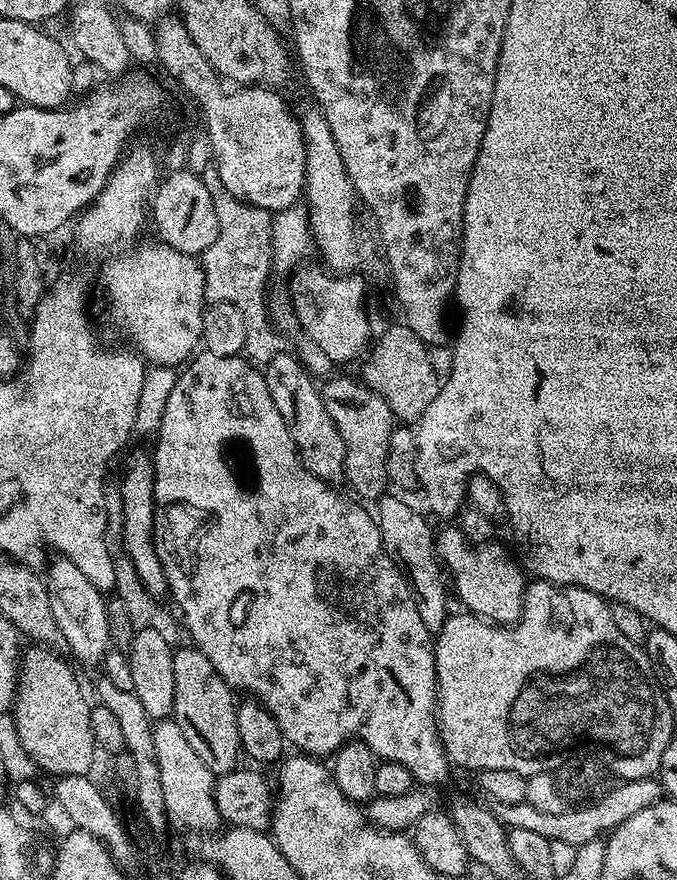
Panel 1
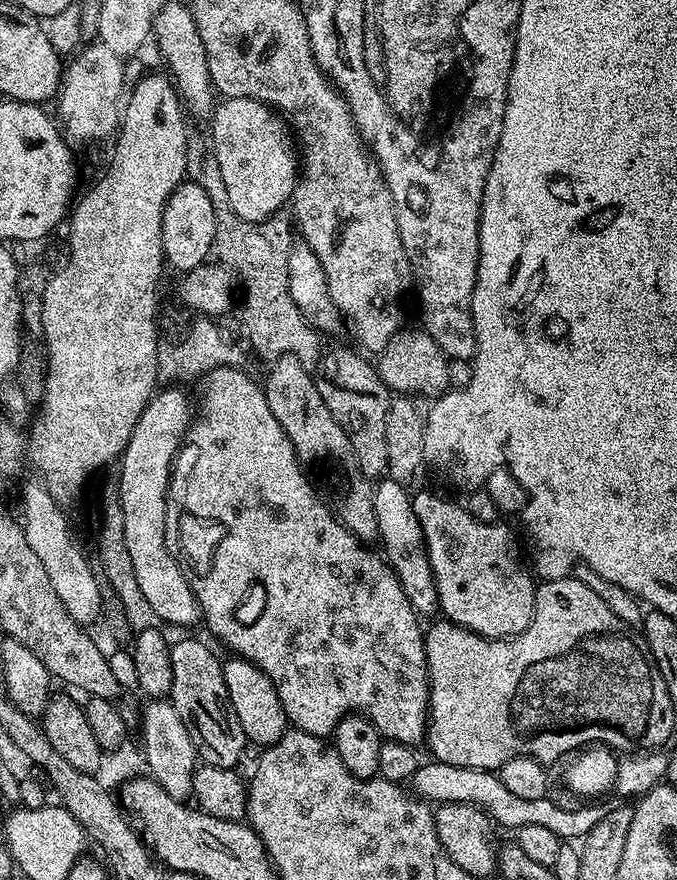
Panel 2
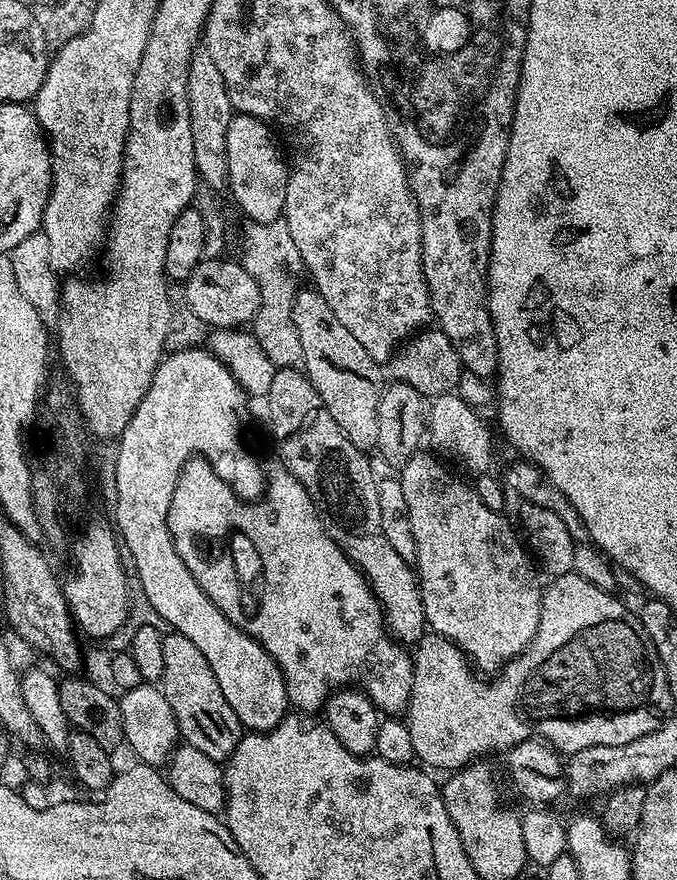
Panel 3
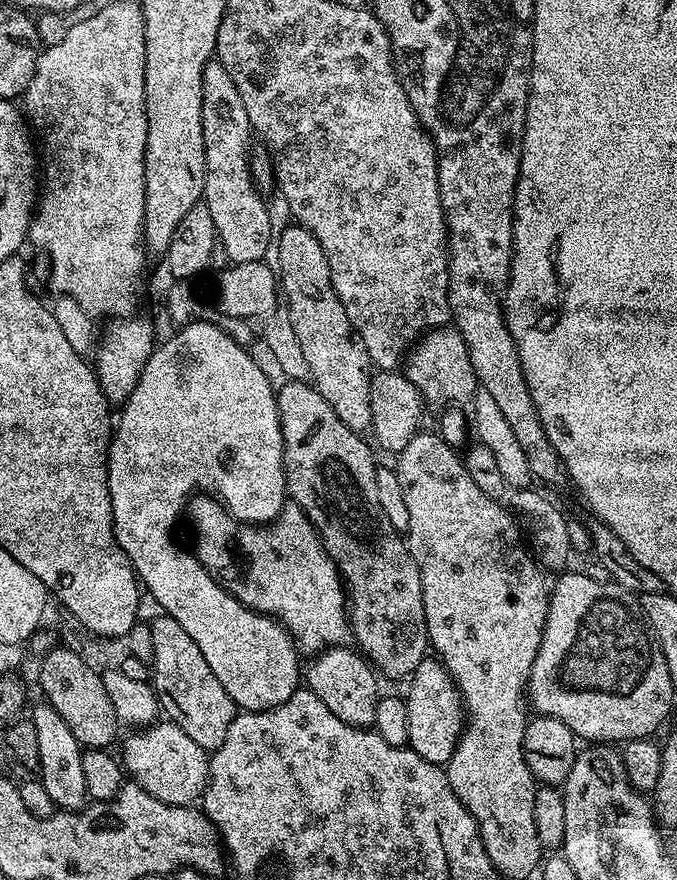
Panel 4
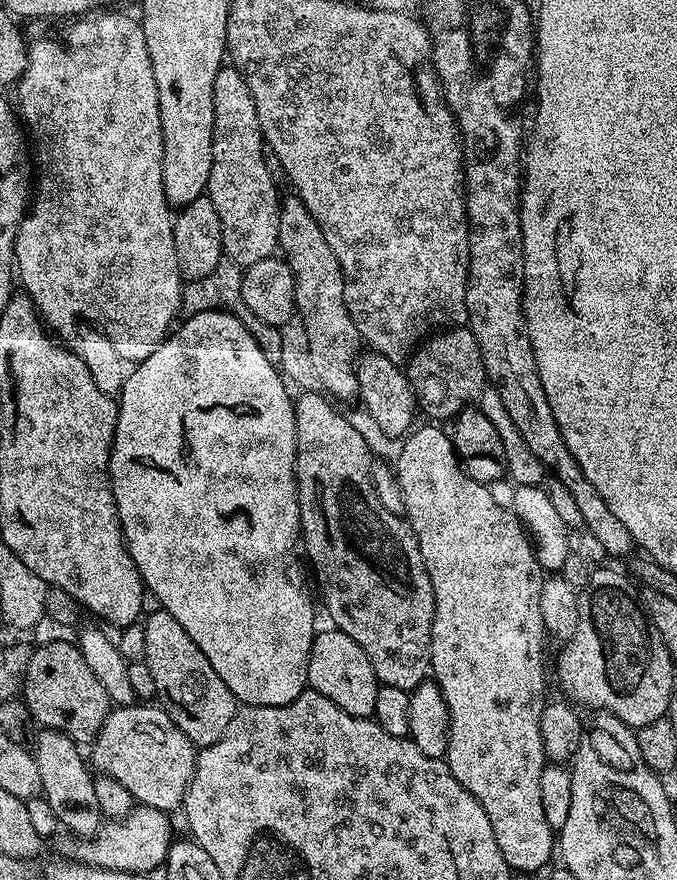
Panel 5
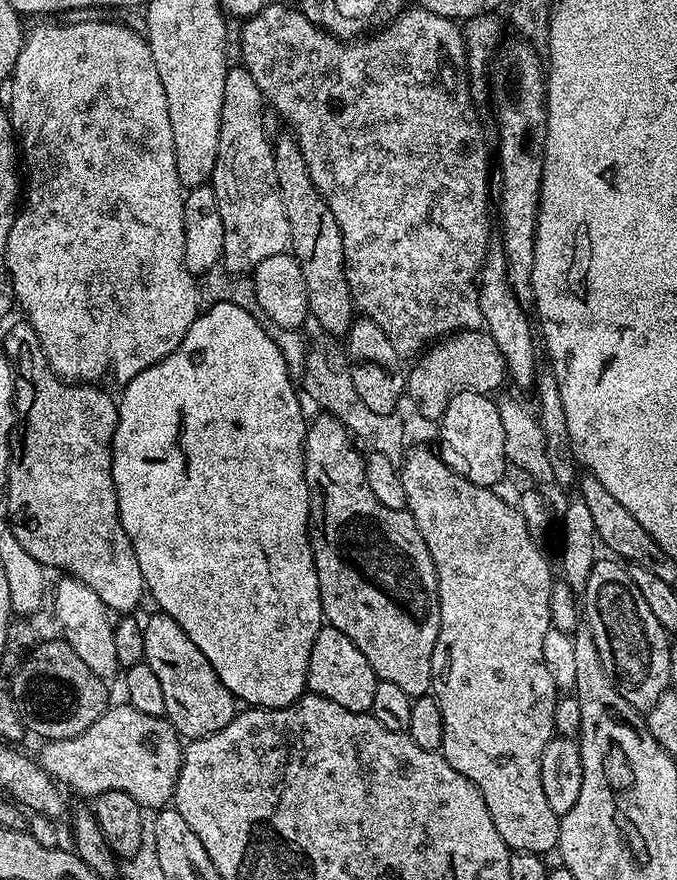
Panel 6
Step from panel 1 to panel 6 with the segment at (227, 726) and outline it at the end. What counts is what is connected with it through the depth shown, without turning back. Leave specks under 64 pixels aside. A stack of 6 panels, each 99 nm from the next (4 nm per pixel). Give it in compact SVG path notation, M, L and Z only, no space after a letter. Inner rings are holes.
M162 611L155 612L143 621L144 658L143 663L154 670L158 682L162 685L162 698L166 702L164 716L175 726L181 737L197 740L200 736L209 736L222 730L236 716L238 701L232 692L218 678L214 666L190 642L190 634Z

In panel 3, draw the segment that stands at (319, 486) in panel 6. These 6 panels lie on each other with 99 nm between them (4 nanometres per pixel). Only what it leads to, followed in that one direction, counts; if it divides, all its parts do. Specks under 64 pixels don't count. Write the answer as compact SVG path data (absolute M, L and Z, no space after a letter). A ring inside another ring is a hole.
M277 368L274 374L274 382L270 382L270 390L266 397L268 403L268 428L272 431L272 440L276 443L276 452L279 463L302 482L306 494L316 507L316 513L324 524L328 536L338 545L354 562L354 566L368 579L368 585L376 595L376 601L380 603L380 609L384 611L384 625L391 632L394 639L405 646L415 645L426 634L426 621L424 619L424 607L420 597L420 581L413 565L407 564L390 546L386 534L382 531L382 510L378 506L378 476L372 473L372 464L367 460L365 453L346 434L342 434L342 426L330 418L330 410L318 398L318 390L309 382L300 368Z

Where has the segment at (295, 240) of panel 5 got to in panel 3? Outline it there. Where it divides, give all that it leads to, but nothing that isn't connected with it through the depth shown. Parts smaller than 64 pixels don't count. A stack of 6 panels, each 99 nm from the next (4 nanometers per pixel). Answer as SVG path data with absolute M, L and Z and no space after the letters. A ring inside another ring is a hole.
M301 287L294 298L294 330L302 342L302 371L318 390L318 398L330 410L330 418L342 426L342 434L361 450L375 449L378 442L378 402L386 387L381 365L370 358L354 334L338 322L334 310L326 306L326 298L315 287Z

